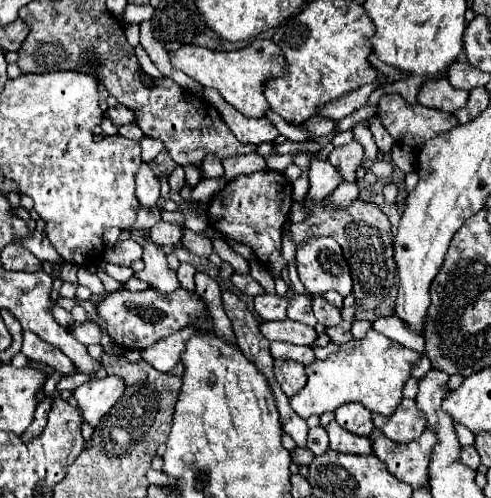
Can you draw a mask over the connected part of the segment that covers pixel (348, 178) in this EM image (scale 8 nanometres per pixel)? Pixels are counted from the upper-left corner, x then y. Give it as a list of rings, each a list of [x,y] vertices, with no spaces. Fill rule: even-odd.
[[[355,140],[345,144],[345,146],[339,146],[329,154],[329,162],[331,162],[333,168],[337,168],[343,182],[355,184],[357,182],[355,172],[359,168],[359,164],[363,162],[363,146],[359,142],[355,142]]]

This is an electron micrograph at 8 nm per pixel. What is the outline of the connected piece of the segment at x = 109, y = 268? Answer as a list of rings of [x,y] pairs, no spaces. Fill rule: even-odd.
[[[99,262],[103,268],[105,268],[105,272],[111,276],[111,278],[115,278],[117,282],[121,282],[121,284],[125,284],[131,276],[133,276],[133,268],[131,266],[115,266],[115,264],[109,264],[109,262]]]

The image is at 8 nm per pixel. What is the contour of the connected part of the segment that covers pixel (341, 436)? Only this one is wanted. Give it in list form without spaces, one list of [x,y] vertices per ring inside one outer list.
[[[331,422],[327,428],[331,448],[341,454],[373,454],[373,440],[367,436],[351,434],[349,430],[341,428],[337,422]]]

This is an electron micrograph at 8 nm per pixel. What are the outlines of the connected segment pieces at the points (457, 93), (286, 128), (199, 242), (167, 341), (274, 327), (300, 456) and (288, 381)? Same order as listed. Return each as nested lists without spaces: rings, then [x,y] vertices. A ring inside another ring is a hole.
[[[447,78],[427,80],[417,94],[417,100],[423,106],[435,108],[435,110],[441,110],[441,112],[449,112],[449,114],[463,108],[467,104],[467,98],[469,98],[469,94],[465,90],[453,88]]]
[[[269,110],[267,114],[265,114],[275,126],[277,126],[277,130],[281,132],[281,134],[285,134],[289,140],[293,140],[293,142],[305,142],[307,140],[307,136],[305,136],[305,132],[301,132],[297,126],[293,126],[293,124],[287,124],[283,118],[279,118],[273,110]]]
[[[183,228],[181,244],[183,244],[183,248],[191,250],[193,254],[197,254],[197,256],[201,256],[201,258],[207,258],[207,256],[213,252],[211,240],[209,240],[207,236],[199,236],[199,234],[191,232],[189,228]]]
[[[191,326],[181,328],[181,330],[173,332],[171,336],[161,338],[157,344],[141,350],[141,358],[145,362],[149,362],[153,368],[167,372],[179,362],[179,354],[185,350],[185,342],[187,342],[187,338],[191,338],[191,334],[193,334]]]
[[[289,318],[277,320],[277,322],[263,322],[261,334],[267,340],[281,340],[281,342],[291,342],[291,344],[301,344],[301,346],[311,346],[317,340],[317,332],[313,326],[293,322]]]
[[[295,448],[291,452],[291,456],[293,456],[293,462],[297,466],[309,466],[313,462],[313,458],[315,458],[315,454],[311,450],[303,450],[303,448]]]
[[[275,360],[275,378],[287,396],[299,392],[307,382],[303,366],[295,360]]]

